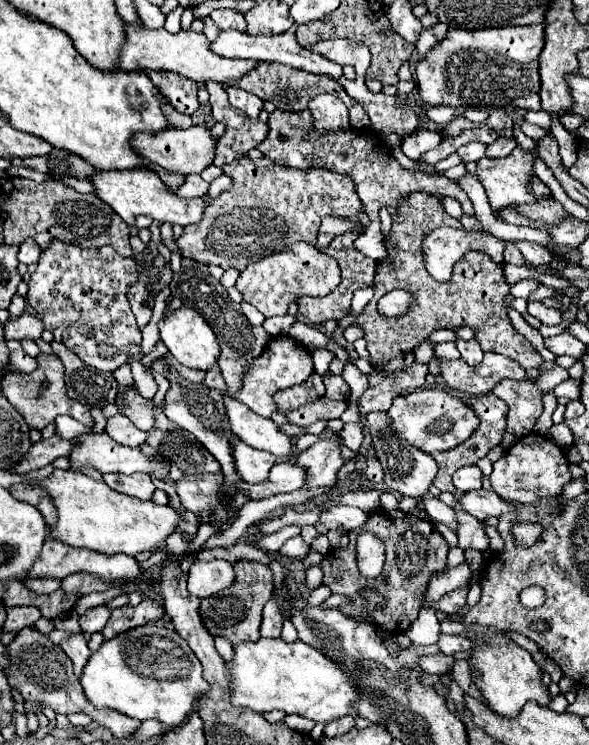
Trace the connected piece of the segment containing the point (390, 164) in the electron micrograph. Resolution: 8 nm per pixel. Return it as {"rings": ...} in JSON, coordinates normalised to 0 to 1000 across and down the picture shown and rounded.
{"rings":[[[469,148],[458,153],[455,172],[458,172],[455,183],[438,193],[441,204],[452,212],[458,212],[462,217],[469,217],[475,223],[492,223],[492,226],[509,226],[509,228],[523,228],[523,226],[540,223],[540,226],[550,226],[560,231],[594,236],[601,242],[604,258],[618,274],[618,282],[632,293],[632,301],[642,298],[645,279],[672,277],[676,268],[683,268],[683,263],[693,263],[696,258],[730,258],[740,266],[767,263],[781,271],[791,290],[806,290],[803,275],[793,260],[788,260],[767,242],[761,242],[757,236],[747,236],[744,231],[723,234],[713,228],[703,231],[703,228],[683,226],[669,215],[669,209],[659,203],[652,188],[642,180],[611,180],[611,177],[635,177],[628,172],[540,177],[533,172],[533,161],[530,161],[526,148],[513,148],[513,150]]]}

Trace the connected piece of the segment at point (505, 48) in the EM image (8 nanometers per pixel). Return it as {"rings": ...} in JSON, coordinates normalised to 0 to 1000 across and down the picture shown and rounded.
{"rings":[[[924,35],[896,38],[818,38],[818,40],[778,40],[764,38],[744,59],[706,86],[706,113],[713,132],[727,142],[795,142],[832,150],[832,145],[886,145],[886,148],[920,148],[917,140],[917,99],[913,99],[913,75],[920,67]]]}

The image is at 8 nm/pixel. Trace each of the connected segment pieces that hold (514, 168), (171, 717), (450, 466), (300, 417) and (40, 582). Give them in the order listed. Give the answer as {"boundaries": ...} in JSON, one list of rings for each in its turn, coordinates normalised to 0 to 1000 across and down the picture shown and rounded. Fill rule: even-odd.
{"boundaries":[[[[876,199],[873,204],[866,204],[856,212],[842,212],[842,215],[818,212],[818,215],[808,217],[812,242],[825,252],[825,260],[829,260],[835,282],[859,279],[862,274],[890,274],[890,271],[903,274],[907,271],[907,263],[900,263],[900,258],[893,258],[893,242],[900,242],[900,234],[903,234],[903,226],[907,226],[907,207],[910,204],[913,201],[890,204],[890,201]]],[[[275,830],[265,835],[251,835],[244,840],[214,846],[200,851],[194,859],[180,859],[146,889],[136,905],[139,926],[149,942],[163,950],[187,950],[204,958],[214,958],[231,966],[261,964],[285,977],[295,977],[312,969],[312,964],[326,956],[329,940],[353,929],[353,918],[343,910],[343,894],[333,878],[323,872],[319,862],[295,846],[289,830]]],[[[832,526],[832,529],[825,529],[825,532],[801,534],[795,542],[805,548],[808,558],[815,561],[815,572],[812,572],[812,574],[805,577],[805,583],[791,591],[791,596],[781,596],[778,601],[767,601],[764,607],[737,607],[737,609],[733,609],[740,623],[744,623],[744,639],[739,640],[735,650],[744,658],[750,658],[750,660],[767,660],[767,663],[771,663],[774,655],[771,655],[771,650],[767,650],[767,636],[771,636],[778,628],[784,628],[784,626],[791,626],[791,623],[808,623],[815,615],[822,615],[822,612],[832,607],[832,601],[839,601],[839,599],[846,599],[846,596],[852,593],[852,585],[856,585],[859,580],[859,553],[862,553],[862,545],[856,542],[854,537]]],[[[540,534],[533,540],[523,540],[503,550],[486,553],[486,564],[492,569],[503,572],[523,572],[533,569],[543,561],[577,561],[577,556],[587,550],[587,540],[574,540],[574,537],[560,537],[560,534]]],[[[58,776],[58,779],[41,779],[44,787],[51,787],[51,792],[65,795],[65,797],[88,797],[92,792],[102,789],[102,779],[88,779],[88,776]]]]}

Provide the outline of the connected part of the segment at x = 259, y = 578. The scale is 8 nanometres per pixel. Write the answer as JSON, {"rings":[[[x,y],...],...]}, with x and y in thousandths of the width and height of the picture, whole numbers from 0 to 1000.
{"rings":[[[407,752],[397,757],[401,781],[390,792],[374,795],[370,800],[346,803],[340,813],[340,824],[346,840],[360,854],[380,854],[390,862],[431,862],[441,856],[441,835],[445,835],[445,816],[462,803],[462,768],[452,757],[431,752]]]}

